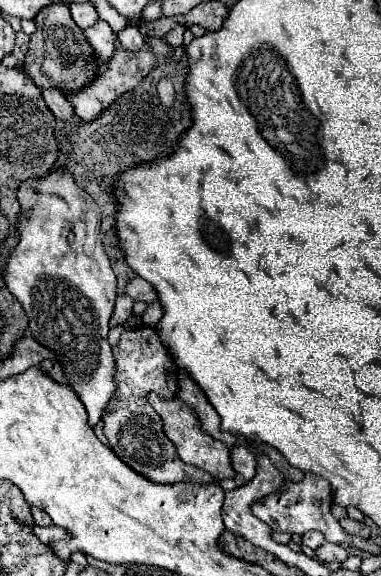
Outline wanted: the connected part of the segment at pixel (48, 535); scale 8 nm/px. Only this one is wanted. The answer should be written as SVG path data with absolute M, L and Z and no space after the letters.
M35 525L33 527L33 533L45 545L53 545L57 541L69 541L71 539L71 533L65 531L65 529L61 529L61 527L57 527L57 525L51 525L51 527L39 527L39 525Z

